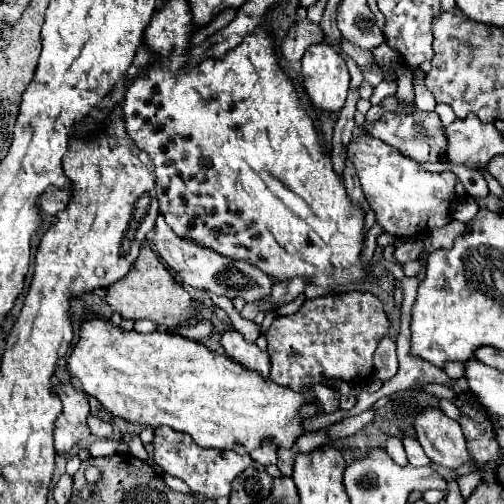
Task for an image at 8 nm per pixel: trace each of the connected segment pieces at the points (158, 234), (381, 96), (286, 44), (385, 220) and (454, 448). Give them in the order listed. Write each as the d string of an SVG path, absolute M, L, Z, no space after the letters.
M159 216L155 220L155 252L179 274L179 278L199 290L209 290L217 296L227 296L227 298L243 298L245 302L259 302L271 296L273 292L273 280L267 274L261 274L259 268L247 264L247 262L237 262L231 258L223 258L217 252L197 246L193 242L183 240L181 236L173 234L173 230L169 230L167 222L163 216Z
M383 80L379 86L375 86L375 92L371 96L371 104L379 104L383 102L385 98L393 96L397 90L397 82L389 82L389 80Z
M303 20L289 28L289 32L283 40L283 46L281 46L281 54L283 54L285 62L297 62L303 58L305 50L311 44L319 44L323 40L325 40L323 28L311 20Z
M373 136L353 138L347 154L355 164L367 202L375 210L377 222L385 232L397 238L421 238L421 234L429 234L429 230L453 222L453 216L449 214L457 182L453 172L429 172L419 162L413 162L413 158L393 150L393 146Z
M425 410L415 418L415 432L421 448L433 464L449 470L461 466L479 466L467 450L467 442L459 422L447 418L441 410Z

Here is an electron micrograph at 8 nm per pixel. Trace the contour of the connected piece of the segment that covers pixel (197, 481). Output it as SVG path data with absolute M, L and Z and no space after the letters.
M169 426L157 428L155 440L153 440L153 460L171 476L181 478L191 490L203 494L209 500L217 500L231 494L231 482L241 474L245 468L253 464L249 454L237 454L233 450L217 450L217 448L201 448L189 438L189 434L173 430Z

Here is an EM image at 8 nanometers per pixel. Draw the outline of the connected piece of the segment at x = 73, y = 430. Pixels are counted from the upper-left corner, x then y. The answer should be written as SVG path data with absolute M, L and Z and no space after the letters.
M57 384L57 394L63 402L63 412L55 422L55 450L71 452L73 446L89 436L89 396L73 384Z

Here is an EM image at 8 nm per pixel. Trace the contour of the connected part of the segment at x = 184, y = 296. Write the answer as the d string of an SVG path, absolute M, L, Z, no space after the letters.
M143 248L137 262L131 266L129 274L109 288L107 292L107 304L121 314L123 320L151 320L161 330L175 332L177 326L191 322L201 312L201 302L193 300L187 290L169 274L169 270L163 266L163 262L157 258L157 254L151 248Z

